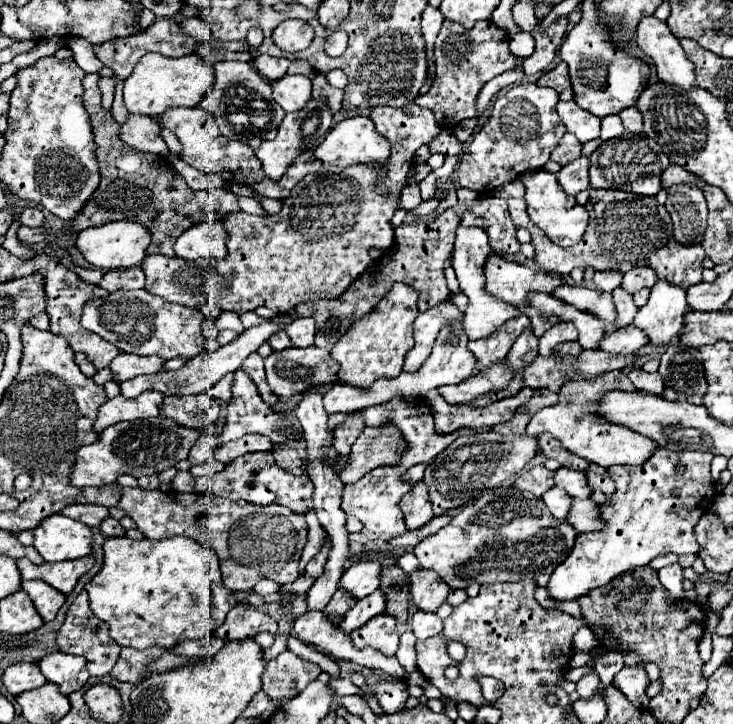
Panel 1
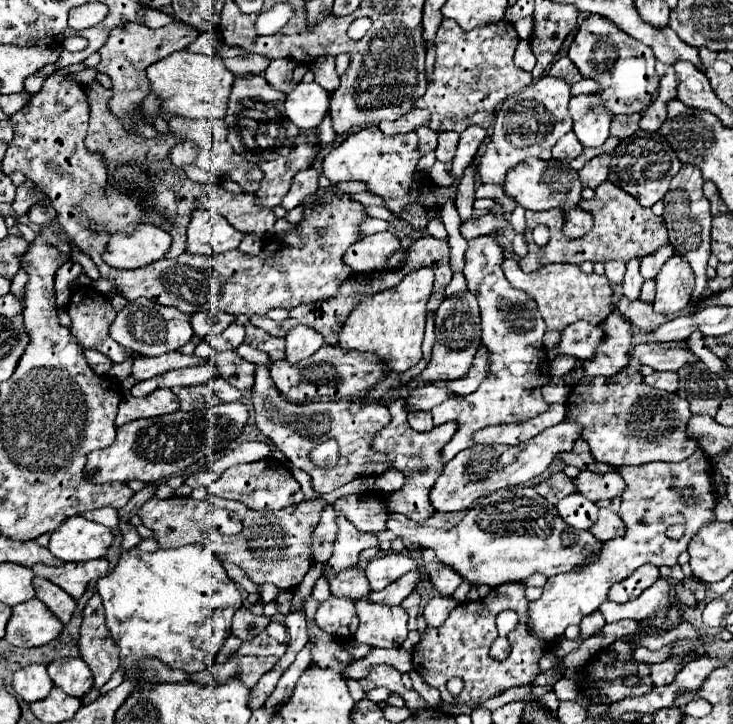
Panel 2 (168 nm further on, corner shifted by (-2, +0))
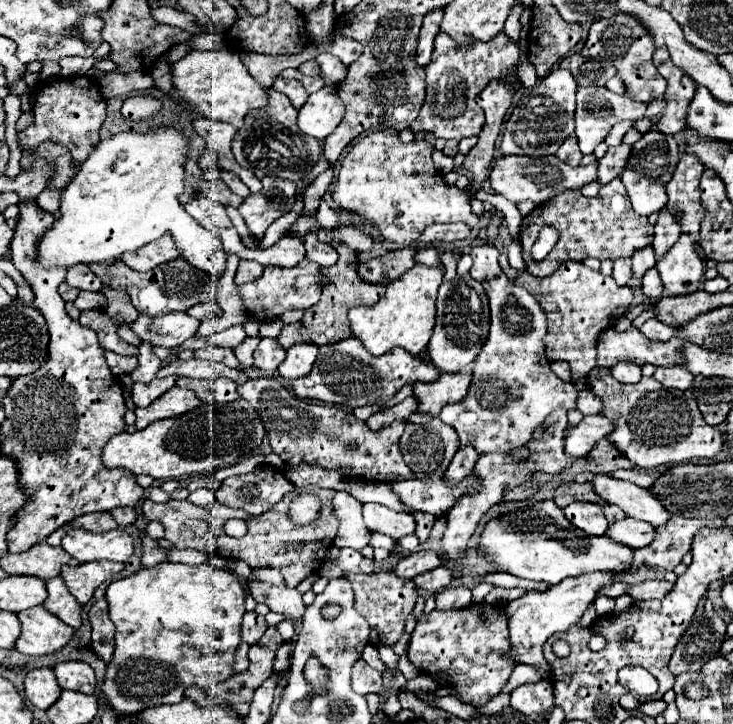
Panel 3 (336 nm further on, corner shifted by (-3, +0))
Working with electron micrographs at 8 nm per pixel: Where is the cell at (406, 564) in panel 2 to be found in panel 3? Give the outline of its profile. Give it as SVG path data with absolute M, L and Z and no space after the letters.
M423 550L423 552L415 552L415 554L401 558L401 562L397 564L397 568L393 572L401 578L415 578L417 574L425 574L443 564L445 564L445 560L441 554L437 554L433 550Z

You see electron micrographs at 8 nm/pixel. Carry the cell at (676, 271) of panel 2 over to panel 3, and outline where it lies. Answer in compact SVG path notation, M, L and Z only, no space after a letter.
M681 234L679 240L657 260L667 296L687 296L699 290L705 272L703 258L695 252L695 238Z

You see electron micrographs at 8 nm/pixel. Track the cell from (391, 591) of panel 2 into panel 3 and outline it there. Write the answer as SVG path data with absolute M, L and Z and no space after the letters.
M445 566L441 568L435 568L431 572L425 572L417 578L413 578L413 582L417 584L417 588L423 588L423 590L429 590L429 592L435 592L435 590L443 590L445 586L449 586L453 580L453 572Z

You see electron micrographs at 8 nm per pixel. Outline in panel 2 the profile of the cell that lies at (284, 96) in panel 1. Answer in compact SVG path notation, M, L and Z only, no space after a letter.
M300 82L286 94L284 108L298 128L314 128L328 110L328 92L316 82Z

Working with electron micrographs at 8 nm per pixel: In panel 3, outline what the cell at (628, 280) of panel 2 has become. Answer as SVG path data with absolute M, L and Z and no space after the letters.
M647 246L645 250L637 250L631 260L633 260L633 274L635 278L641 280L643 274L655 266L655 250L651 246Z

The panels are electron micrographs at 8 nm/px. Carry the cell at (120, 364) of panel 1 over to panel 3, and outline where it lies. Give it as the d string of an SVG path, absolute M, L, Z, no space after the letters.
M175 358L169 366L161 368L161 376L187 376L187 378L203 378L213 382L219 376L227 376L231 380L239 380L239 378L247 378L243 368L229 368L225 364L219 362L209 362L209 360L199 360L199 358L191 358L187 362Z

